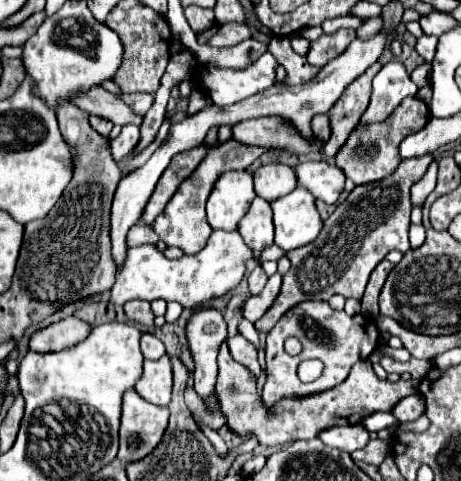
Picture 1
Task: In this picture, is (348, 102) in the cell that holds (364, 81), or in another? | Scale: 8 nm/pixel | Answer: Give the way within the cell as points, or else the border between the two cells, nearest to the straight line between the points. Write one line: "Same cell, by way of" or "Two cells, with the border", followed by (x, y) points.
Same cell, by way of (357, 90)

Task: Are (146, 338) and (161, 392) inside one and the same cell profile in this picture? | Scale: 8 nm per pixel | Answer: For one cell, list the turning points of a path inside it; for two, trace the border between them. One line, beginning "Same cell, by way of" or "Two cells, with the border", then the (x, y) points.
Two cells, with the border (144, 358), (150, 360), (157, 360), (166, 354)

